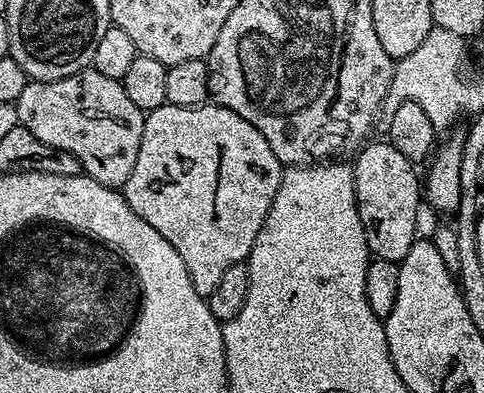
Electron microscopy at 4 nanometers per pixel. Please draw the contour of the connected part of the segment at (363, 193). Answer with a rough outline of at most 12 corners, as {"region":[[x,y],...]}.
{"region":[[367,141],[352,162],[371,255],[400,263],[424,190],[408,156]]}

